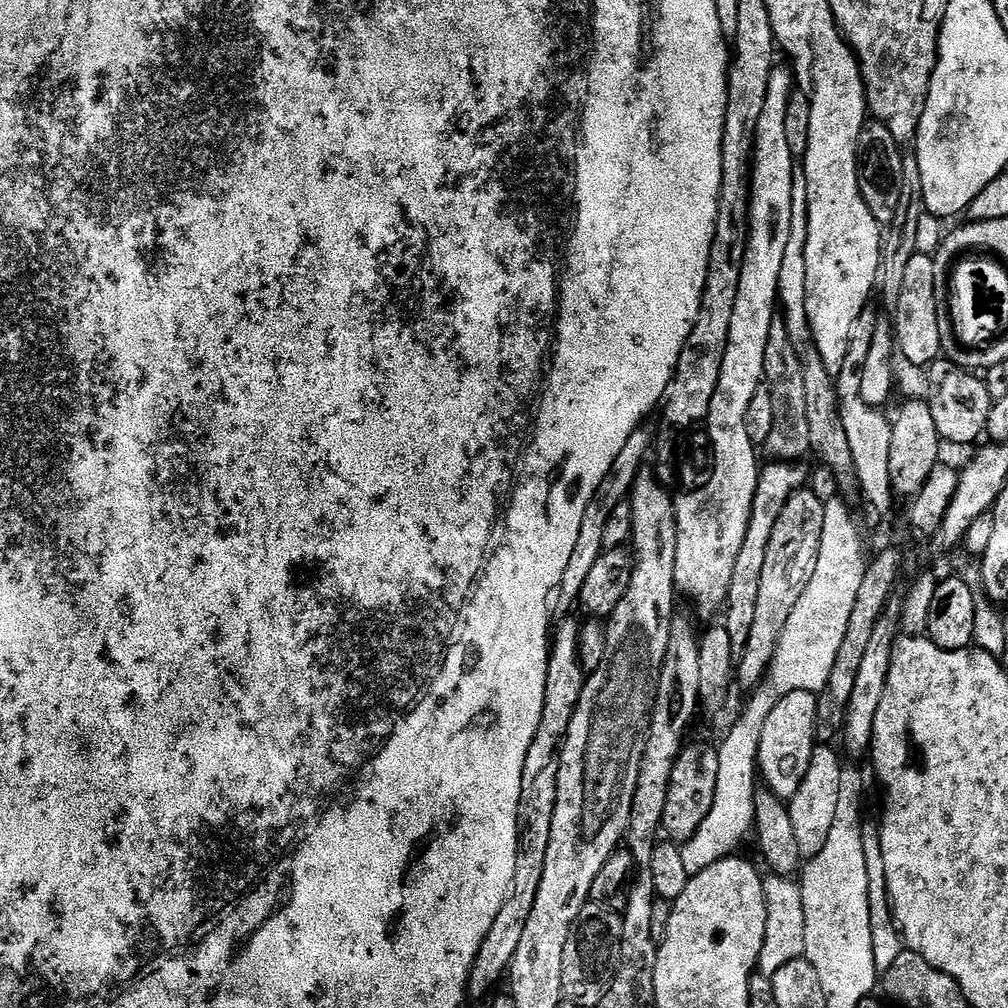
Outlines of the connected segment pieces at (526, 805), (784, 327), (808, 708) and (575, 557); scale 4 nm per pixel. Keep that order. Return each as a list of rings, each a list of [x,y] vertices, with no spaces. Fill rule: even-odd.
[[[568,616],[560,624],[560,629],[550,636],[548,649],[548,665],[546,666],[546,698],[542,702],[542,722],[538,722],[538,734],[534,734],[534,742],[530,742],[530,754],[526,754],[526,766],[522,766],[522,798],[518,798],[518,858],[514,858],[514,882],[510,882],[510,894],[506,894],[506,902],[502,902],[502,910],[498,910],[498,918],[494,918],[494,926],[490,926],[490,934],[482,942],[478,954],[474,958],[474,966],[468,975],[467,995],[480,1000],[493,991],[492,987],[500,979],[509,975],[514,954],[518,954],[518,946],[522,942],[522,934],[526,930],[526,921],[530,918],[530,910],[534,910],[534,898],[538,898],[538,886],[542,882],[542,870],[546,870],[546,849],[550,846],[550,826],[554,826],[554,806],[558,802],[558,770],[560,769],[560,752],[564,748],[564,740],[570,730],[570,722],[574,722],[574,710],[578,710],[578,702],[582,698],[586,673],[578,658],[578,642],[581,621]]]
[[[777,318],[770,326],[770,338],[766,341],[766,366],[764,367],[764,384],[770,390],[774,401],[774,426],[770,438],[762,445],[773,461],[800,462],[807,452],[813,451],[810,442],[810,425],[806,414],[806,393],[802,379],[802,352],[797,341],[793,340],[788,325]]]
[[[785,692],[769,707],[760,726],[760,748],[756,751],[758,776],[763,787],[785,802],[798,794],[802,778],[810,767],[816,739],[816,697],[812,692]]]
[[[641,426],[626,438],[626,446],[618,450],[618,458],[614,458],[614,466],[606,474],[606,478],[598,486],[590,506],[586,506],[586,514],[582,514],[582,526],[578,530],[578,542],[574,545],[574,554],[570,554],[570,563],[566,565],[566,574],[562,574],[562,582],[558,589],[558,604],[568,608],[571,604],[575,605],[582,594],[582,586],[586,583],[586,577],[590,570],[594,570],[594,562],[604,553],[605,546],[602,542],[606,535],[606,522],[610,518],[611,512],[618,506],[618,502],[629,499],[632,491],[632,484],[638,478],[638,474],[645,467],[644,459],[649,459],[650,453],[654,448],[654,432],[648,426]]]

